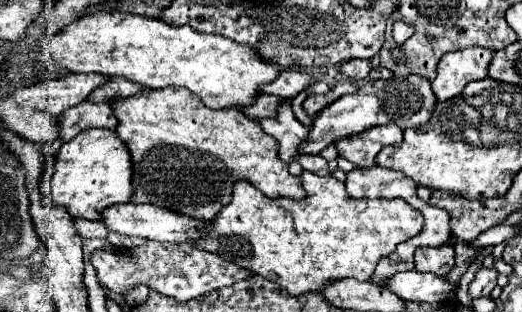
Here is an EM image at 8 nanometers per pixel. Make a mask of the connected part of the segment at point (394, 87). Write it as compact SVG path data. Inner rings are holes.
M408 75L408 77L392 77L386 81L368 81L366 85L362 85L356 93L352 95L344 95L338 101L334 101L334 105L328 105L324 109L324 113L320 113L314 119L314 125L310 129L310 137L306 143L302 143L302 153L320 153L322 149L326 149L330 143L350 137L350 135L358 135L370 127L378 127L378 125L388 125L388 123L396 123L402 129L414 127L414 125L422 125L430 119L434 105L436 105L436 95L432 91L432 83L428 79L422 79L418 75Z

